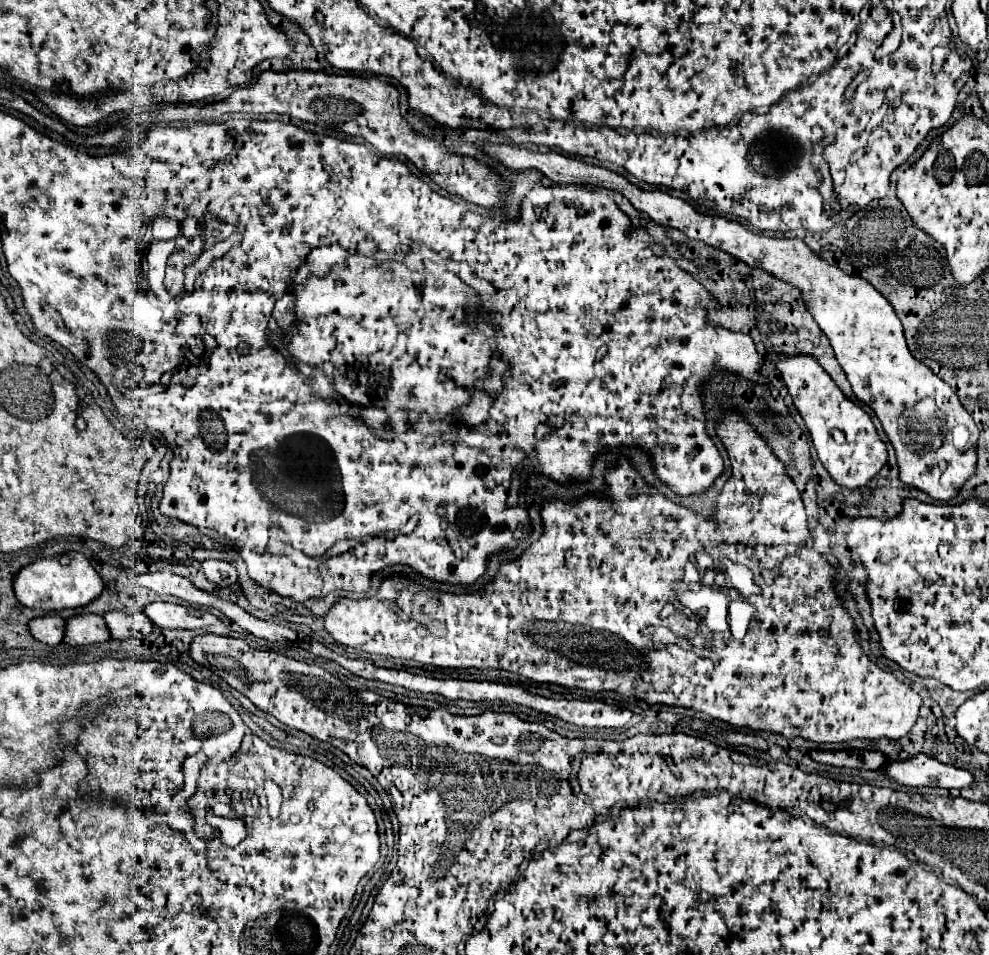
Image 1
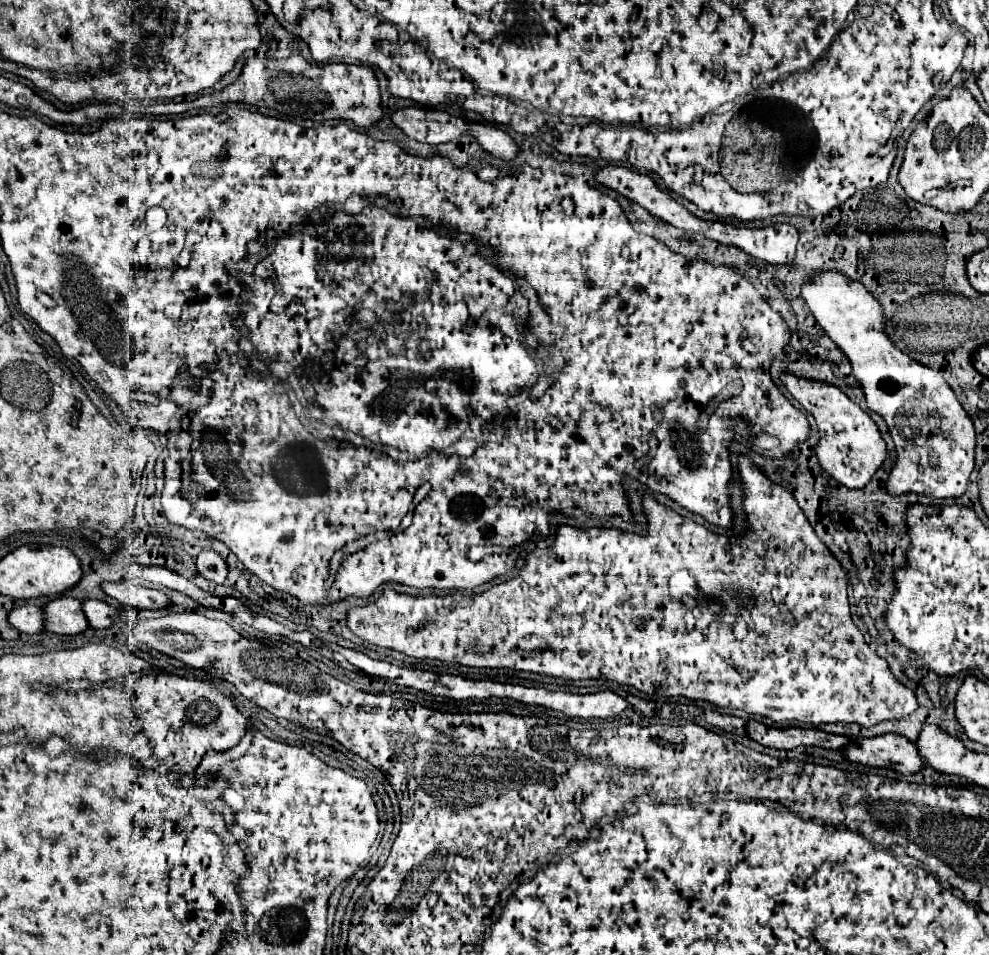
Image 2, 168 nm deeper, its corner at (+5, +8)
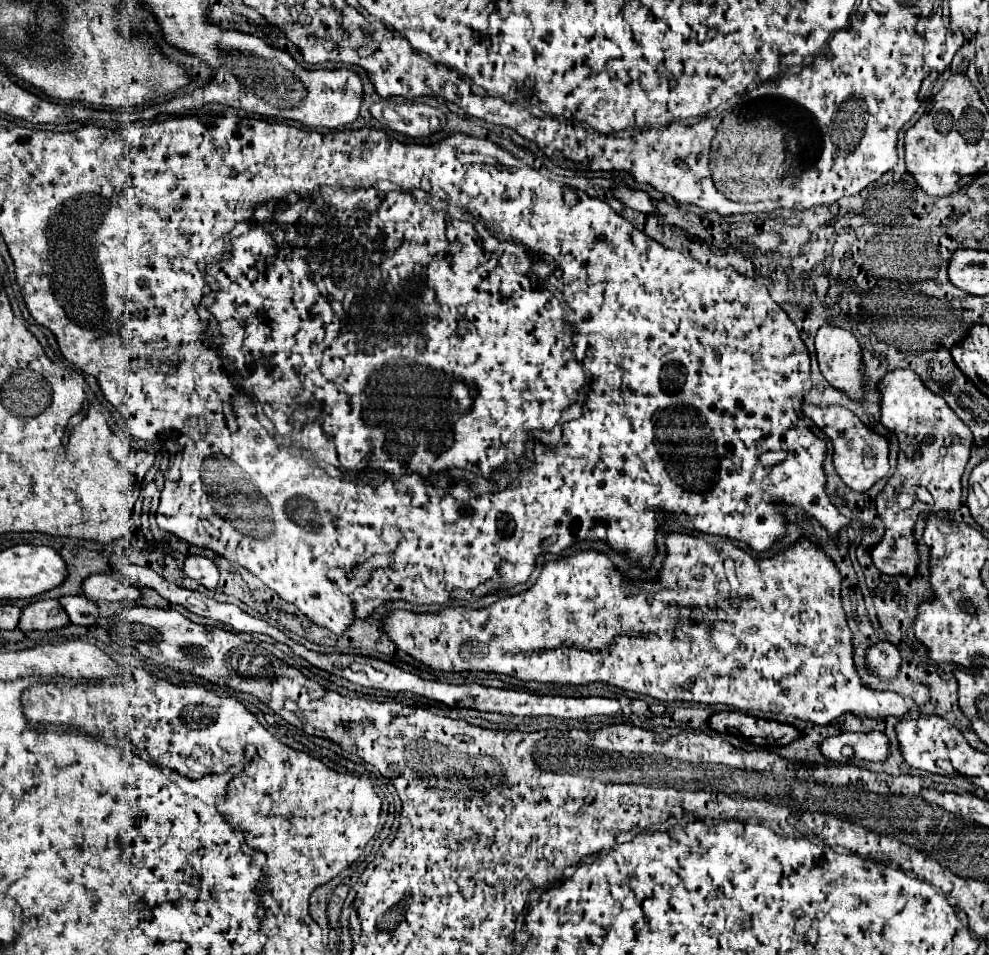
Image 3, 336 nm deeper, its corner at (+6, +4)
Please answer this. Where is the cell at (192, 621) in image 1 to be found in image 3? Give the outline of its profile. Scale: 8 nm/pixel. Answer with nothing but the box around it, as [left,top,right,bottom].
[81,574,141,602]

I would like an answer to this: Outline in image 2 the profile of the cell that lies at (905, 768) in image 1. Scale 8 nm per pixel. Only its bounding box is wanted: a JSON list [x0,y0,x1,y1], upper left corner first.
[844,734,926,774]

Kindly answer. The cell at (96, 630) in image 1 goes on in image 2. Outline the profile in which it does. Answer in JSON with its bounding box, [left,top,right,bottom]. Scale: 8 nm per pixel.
[44,598,88,636]

